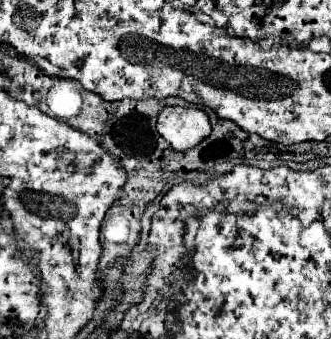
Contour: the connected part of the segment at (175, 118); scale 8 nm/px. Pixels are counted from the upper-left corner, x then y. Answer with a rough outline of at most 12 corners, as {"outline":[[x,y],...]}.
{"outline":[[165,107],[157,131],[175,151],[211,133],[197,107]]}

